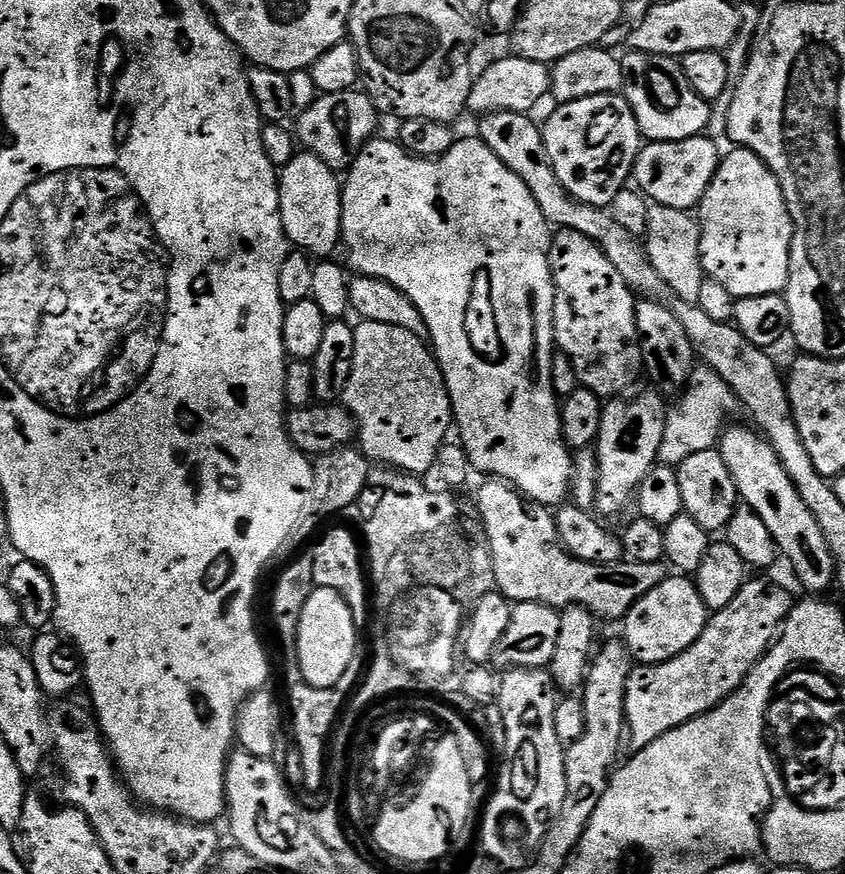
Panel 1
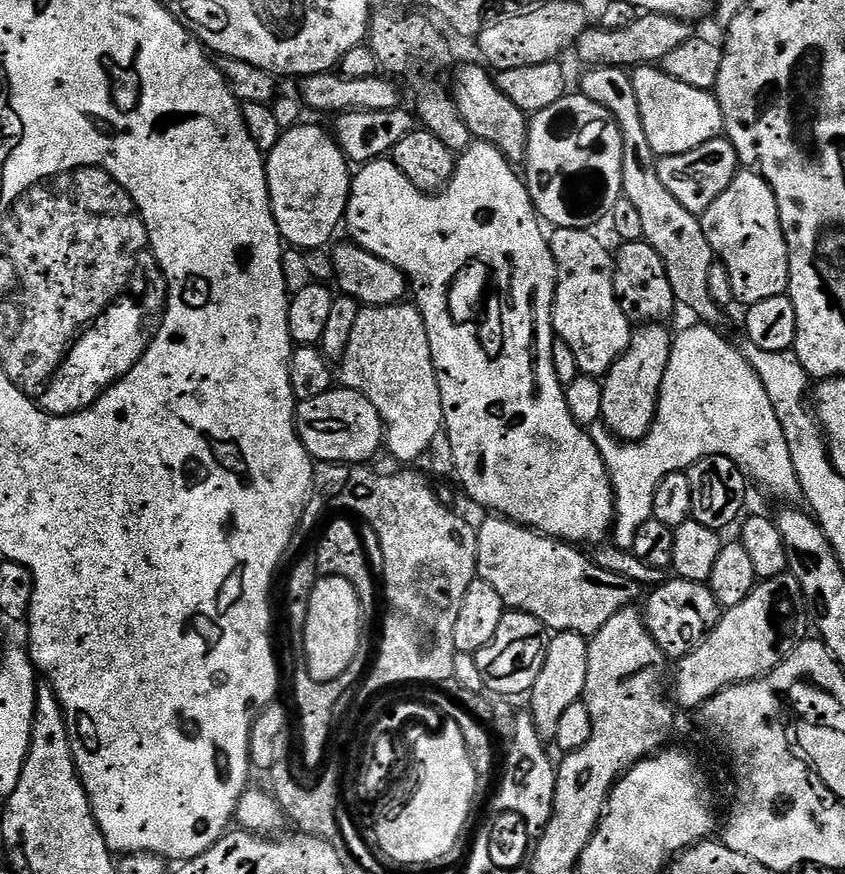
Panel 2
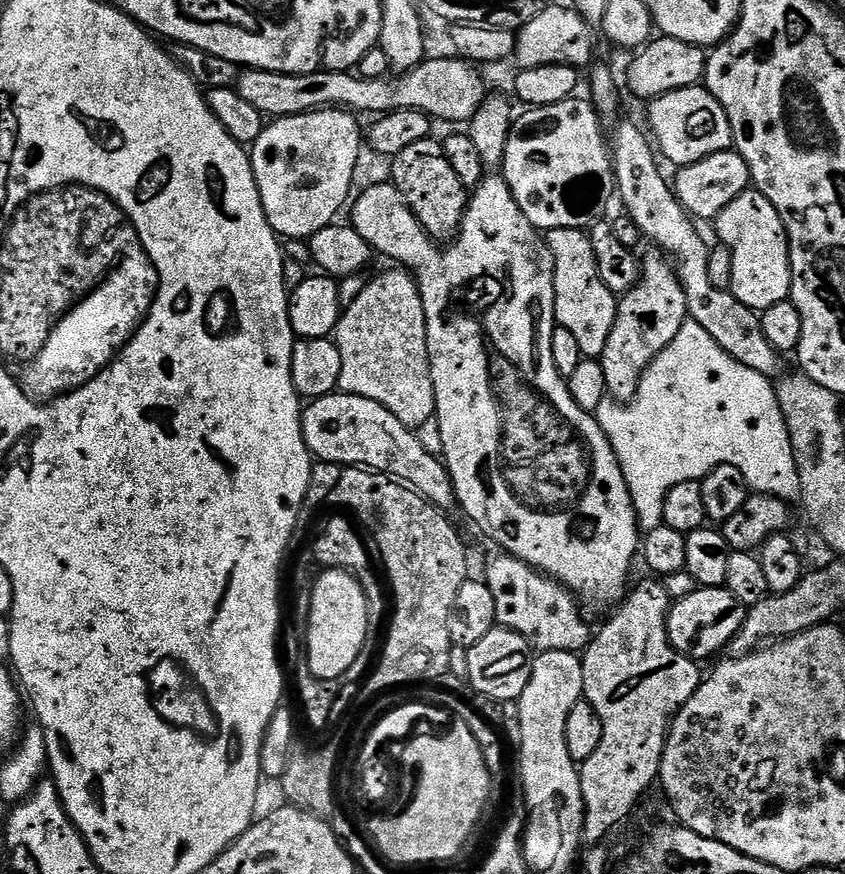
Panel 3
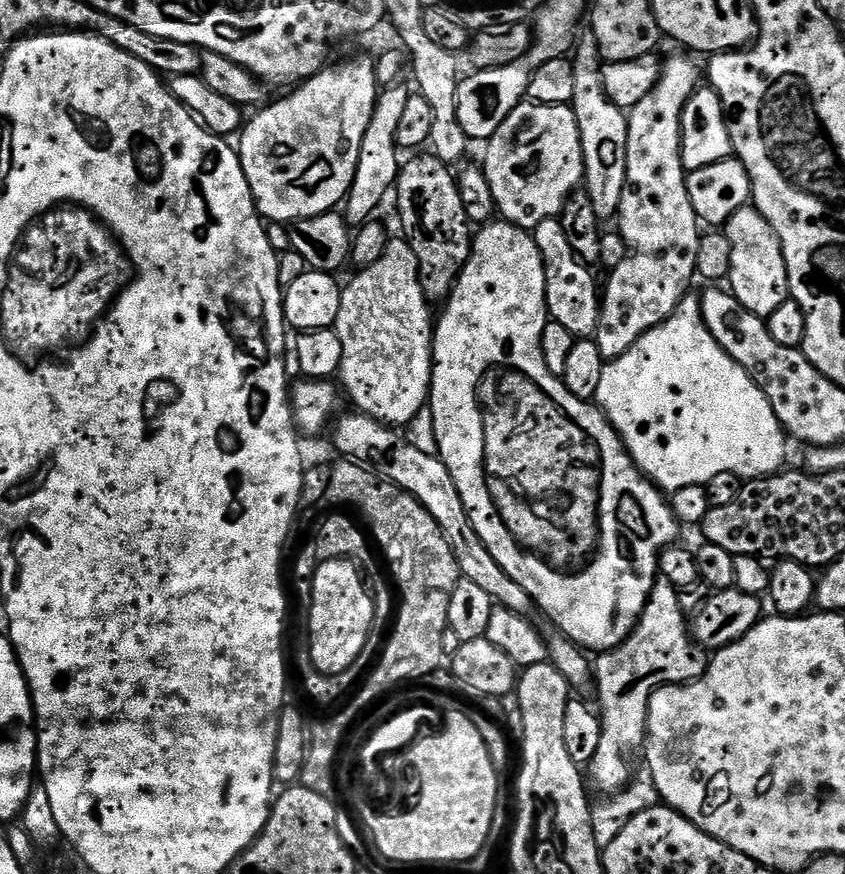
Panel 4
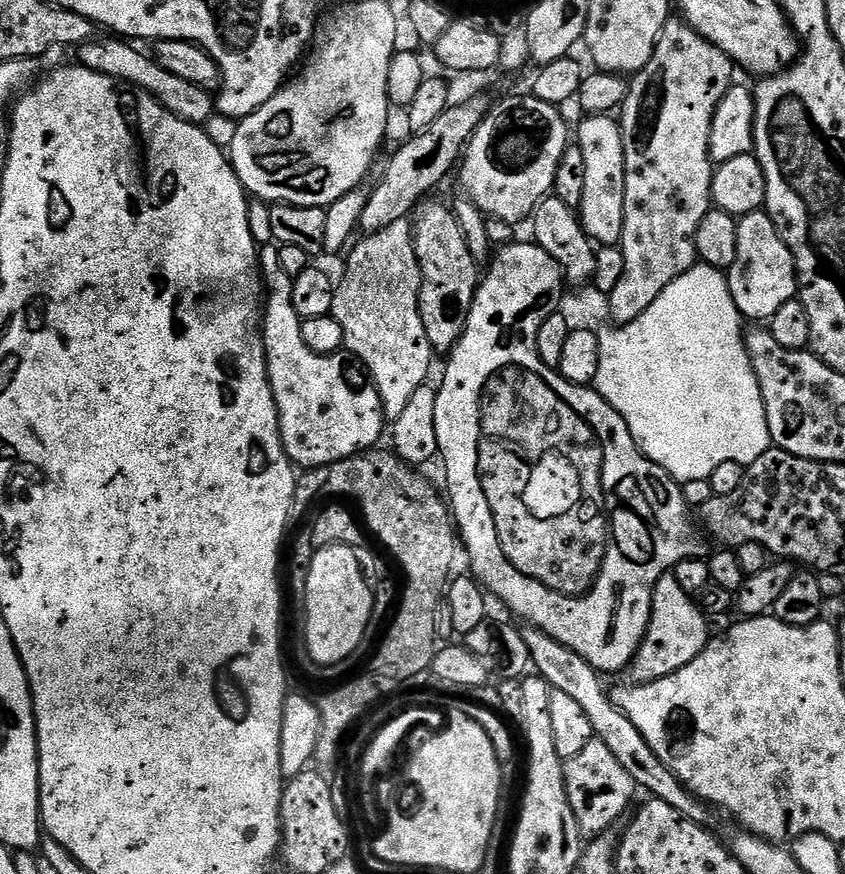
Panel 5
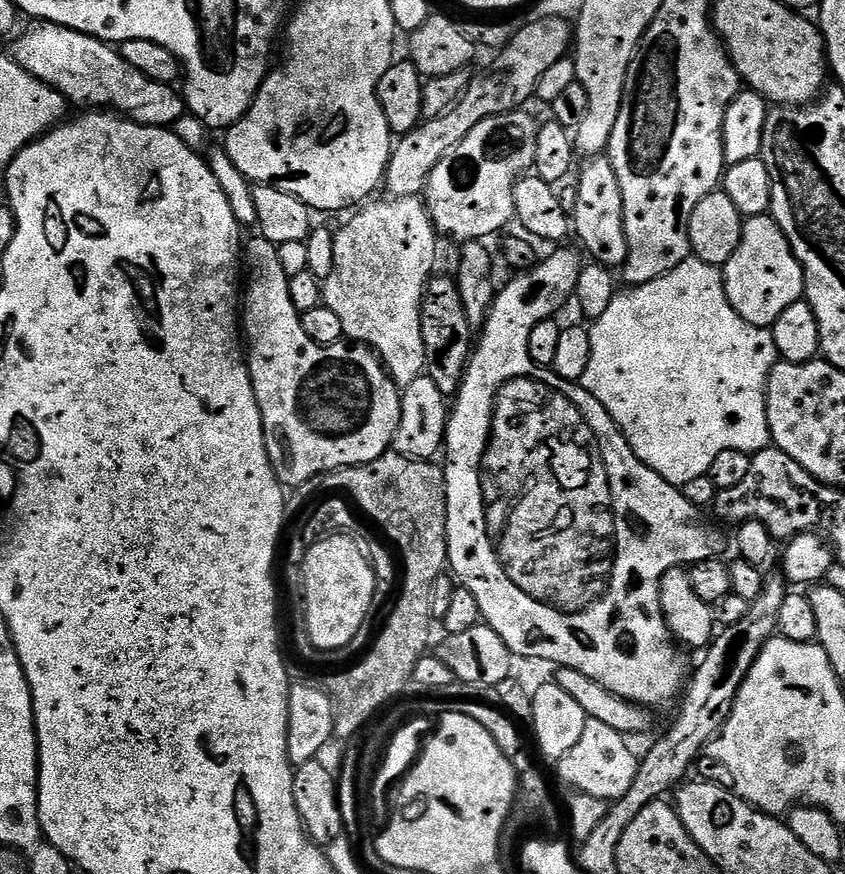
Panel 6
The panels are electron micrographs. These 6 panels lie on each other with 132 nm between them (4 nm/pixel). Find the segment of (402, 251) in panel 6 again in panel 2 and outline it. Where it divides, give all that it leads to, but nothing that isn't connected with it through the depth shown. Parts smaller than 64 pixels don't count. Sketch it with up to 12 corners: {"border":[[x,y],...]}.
{"border":[[415,303],[361,307],[338,372],[394,459],[444,427]]}

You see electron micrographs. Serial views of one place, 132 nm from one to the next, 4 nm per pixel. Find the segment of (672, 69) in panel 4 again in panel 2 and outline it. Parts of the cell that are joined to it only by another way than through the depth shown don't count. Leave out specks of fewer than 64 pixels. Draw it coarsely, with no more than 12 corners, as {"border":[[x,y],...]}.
{"border":[[646,324],[602,377],[602,424],[641,440],[660,401],[673,333]]}

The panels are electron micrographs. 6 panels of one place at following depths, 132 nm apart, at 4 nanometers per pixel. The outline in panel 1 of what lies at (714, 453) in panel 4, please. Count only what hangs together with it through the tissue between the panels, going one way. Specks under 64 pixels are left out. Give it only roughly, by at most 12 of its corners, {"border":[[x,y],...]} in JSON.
{"border":[[707,366],[668,416],[659,463],[716,448],[734,397]]}

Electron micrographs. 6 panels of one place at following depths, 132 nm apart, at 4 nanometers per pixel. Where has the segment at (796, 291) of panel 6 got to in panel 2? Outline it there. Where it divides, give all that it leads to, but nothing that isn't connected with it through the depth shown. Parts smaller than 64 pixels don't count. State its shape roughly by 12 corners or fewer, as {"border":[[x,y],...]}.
{"border":[[755,170],[700,216],[744,306],[788,290],[788,243]]}

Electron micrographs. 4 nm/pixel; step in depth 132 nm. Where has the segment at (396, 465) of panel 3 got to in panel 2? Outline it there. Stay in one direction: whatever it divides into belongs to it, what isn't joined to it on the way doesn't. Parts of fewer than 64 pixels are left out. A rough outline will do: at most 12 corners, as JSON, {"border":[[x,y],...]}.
{"border":[[333,386],[296,405],[313,461],[360,466],[385,443],[378,410]]}

